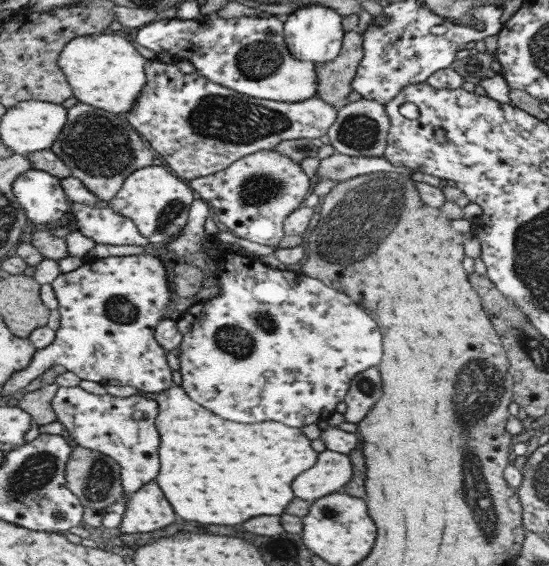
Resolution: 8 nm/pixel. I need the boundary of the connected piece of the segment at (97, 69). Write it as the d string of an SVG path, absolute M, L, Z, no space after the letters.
M111 32L78 36L67 41L57 57L57 66L64 74L65 80L71 89L71 95L78 101L104 110L110 113L126 113L137 100L138 92L141 92L145 84L145 61L138 51L130 44L128 37L120 37Z

